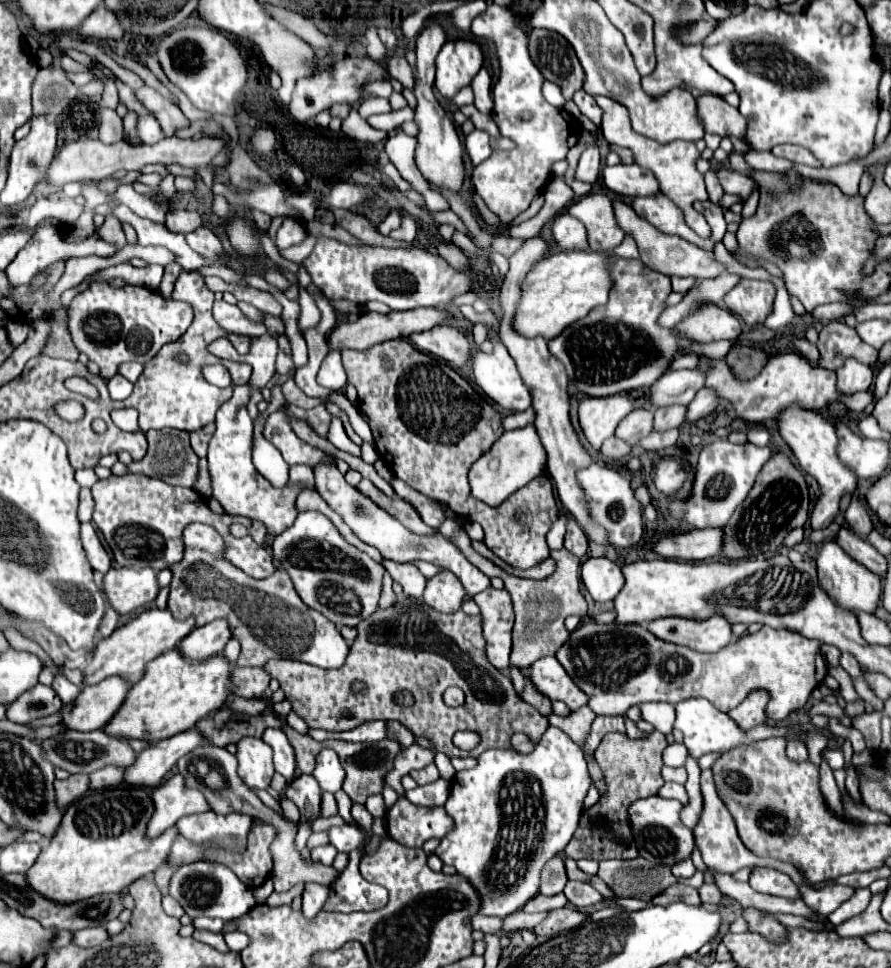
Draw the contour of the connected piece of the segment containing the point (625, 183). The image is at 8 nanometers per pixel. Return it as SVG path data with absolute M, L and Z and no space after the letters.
M636 163L604 167L602 179L610 191L624 195L624 197L660 195L662 193L662 189L658 189L658 181L654 181L654 175Z

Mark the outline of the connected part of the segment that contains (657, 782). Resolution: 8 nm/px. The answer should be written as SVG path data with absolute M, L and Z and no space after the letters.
M652 731L648 733L646 737L642 737L642 743L638 739L630 739L626 733L608 733L604 735L604 739L600 741L598 749L594 751L596 755L596 761L604 773L604 779L606 779L606 785L608 785L608 791L606 791L606 797L602 797L592 809L584 811L582 817L580 817L580 827L576 829L572 841L568 843L566 847L566 857L570 859L596 859L596 861L602 861L602 859L634 859L638 857L638 849L634 845L634 839L632 839L632 833L630 833L630 825L626 821L626 809L632 801L636 799L644 799L644 797L650 797L650 795L656 795L658 789L664 785L664 779L660 775L660 769L662 769L662 751L666 747L666 737L658 731Z

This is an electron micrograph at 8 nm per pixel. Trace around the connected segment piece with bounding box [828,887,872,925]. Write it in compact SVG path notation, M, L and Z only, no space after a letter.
M866 887L856 889L856 893L854 893L846 903L842 903L834 913L830 913L828 921L830 921L832 925L840 925L842 921L846 921L846 919L850 919L850 917L856 917L856 915L864 913L866 907L868 907L868 903L870 903L870 899L872 899L870 889L866 889Z

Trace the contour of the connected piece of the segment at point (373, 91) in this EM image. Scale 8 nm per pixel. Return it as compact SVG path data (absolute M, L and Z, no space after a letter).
M376 81L376 83L370 83L368 89L366 89L370 95L376 95L376 97L390 97L392 95L392 85L386 81Z

